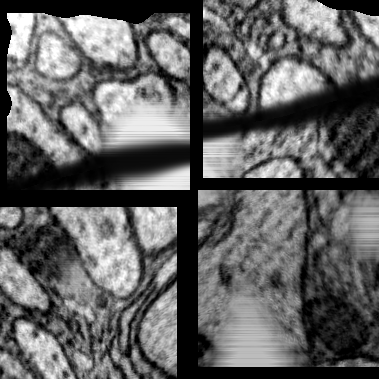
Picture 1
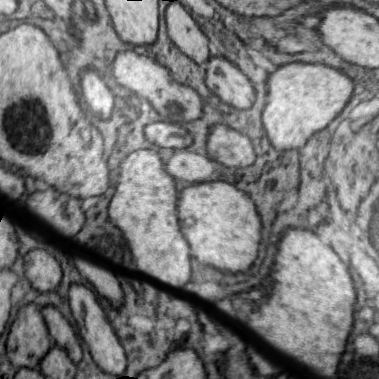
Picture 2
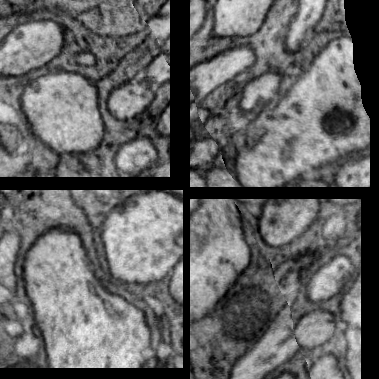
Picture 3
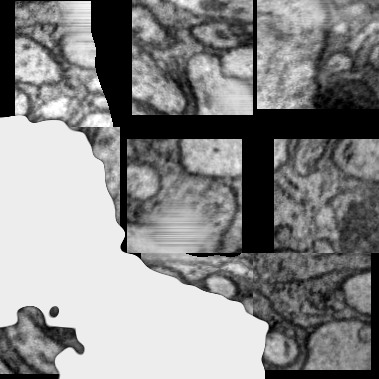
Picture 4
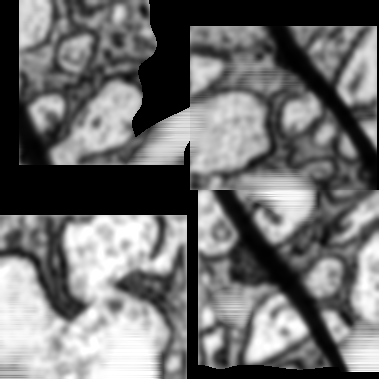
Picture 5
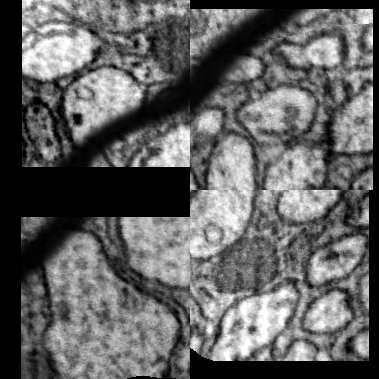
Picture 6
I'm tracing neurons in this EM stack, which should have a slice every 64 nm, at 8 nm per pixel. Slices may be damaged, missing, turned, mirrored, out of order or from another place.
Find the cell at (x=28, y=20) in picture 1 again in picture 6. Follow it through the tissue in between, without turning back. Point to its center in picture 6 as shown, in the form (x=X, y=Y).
(x=327, y=52)

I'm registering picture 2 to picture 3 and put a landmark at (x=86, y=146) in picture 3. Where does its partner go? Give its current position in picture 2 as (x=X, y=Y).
(x=283, y=142)

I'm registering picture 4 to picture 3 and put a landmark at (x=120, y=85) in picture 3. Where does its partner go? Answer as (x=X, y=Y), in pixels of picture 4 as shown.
(x=276, y=328)

